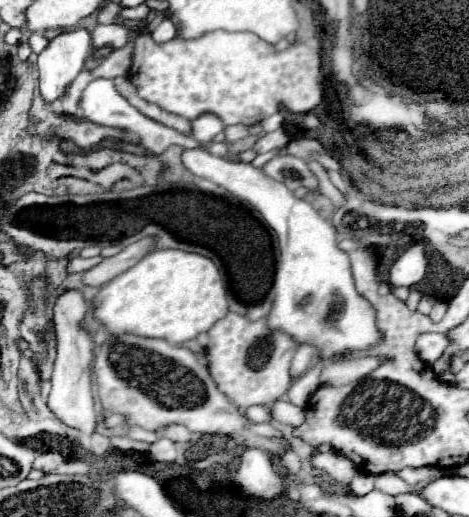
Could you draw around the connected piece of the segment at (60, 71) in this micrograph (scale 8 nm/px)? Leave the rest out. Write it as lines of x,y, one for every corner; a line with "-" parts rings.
80,28
50,40
48,48
38,54
40,96
44,102
56,102
84,68
90,52
90,32

